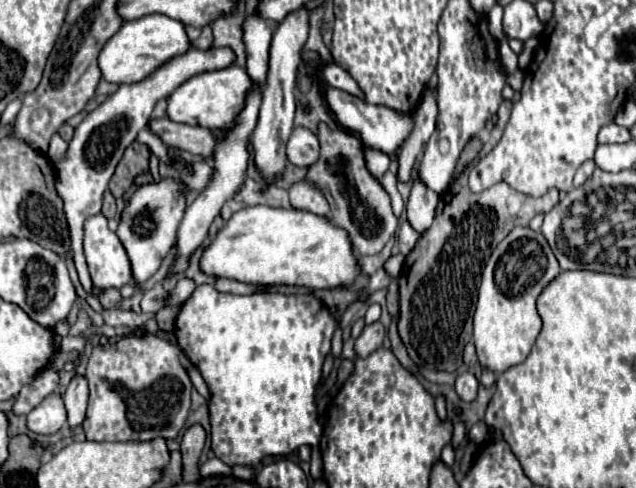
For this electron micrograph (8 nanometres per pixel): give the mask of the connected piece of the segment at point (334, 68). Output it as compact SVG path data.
M335 62L323 64L323 66L321 66L321 72L323 72L323 78L325 78L331 86L335 86L335 88L339 88L339 90L345 90L345 92L349 92L349 94L353 94L353 96L359 96L359 98L365 102L365 96L363 96L359 84L355 84L355 80L351 80L351 76L349 76L339 64L335 64Z

